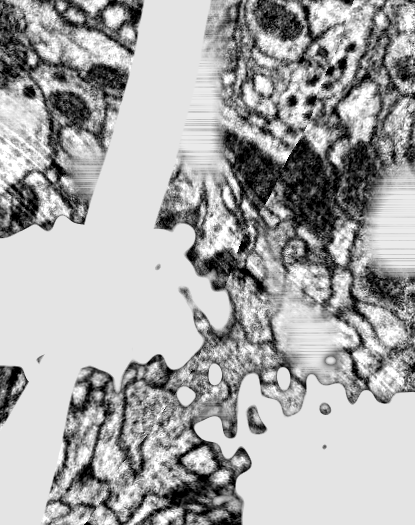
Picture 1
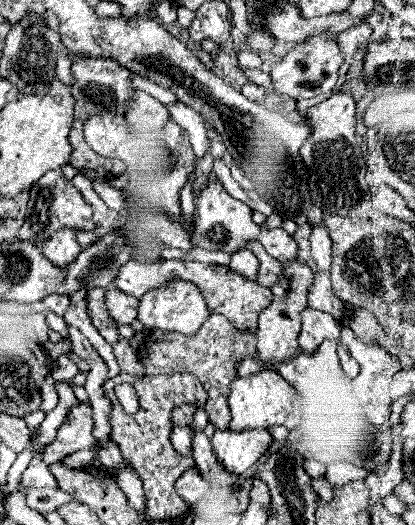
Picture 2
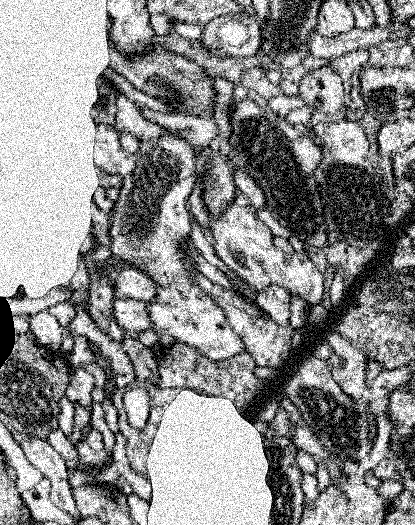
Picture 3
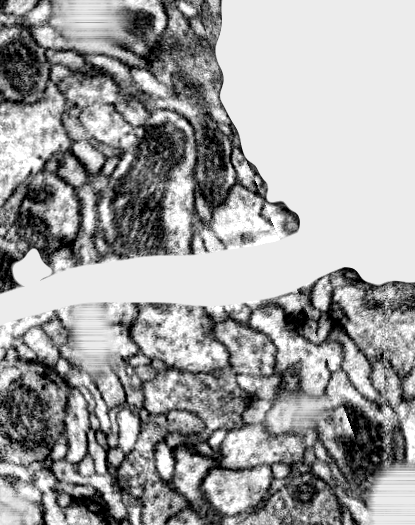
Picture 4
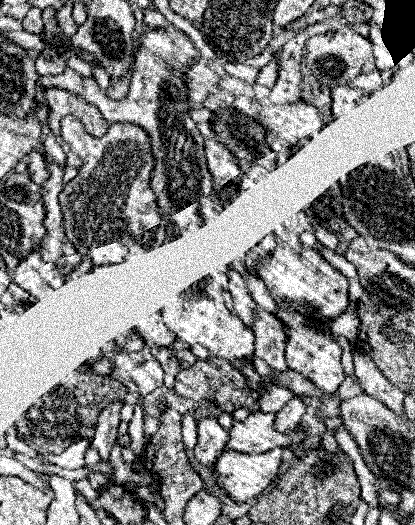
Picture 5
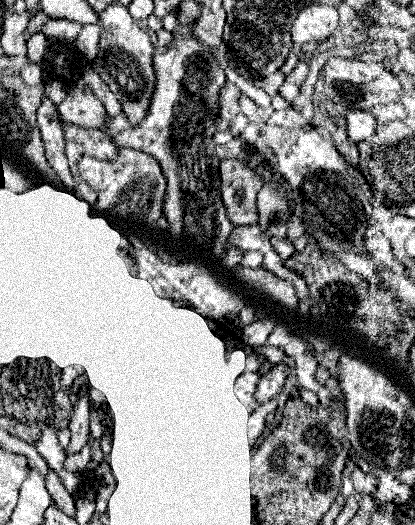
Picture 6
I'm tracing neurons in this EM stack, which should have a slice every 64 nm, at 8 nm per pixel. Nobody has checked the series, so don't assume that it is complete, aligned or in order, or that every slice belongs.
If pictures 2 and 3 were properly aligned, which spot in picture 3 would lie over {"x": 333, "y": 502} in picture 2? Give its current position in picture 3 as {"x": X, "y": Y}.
{"x": 317, "y": 489}

